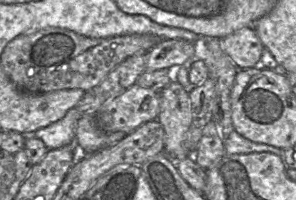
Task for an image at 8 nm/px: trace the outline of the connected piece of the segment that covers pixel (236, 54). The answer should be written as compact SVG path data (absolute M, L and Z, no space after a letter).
M244 27L224 37L222 46L240 70L254 68L260 62L264 46L253 27Z

